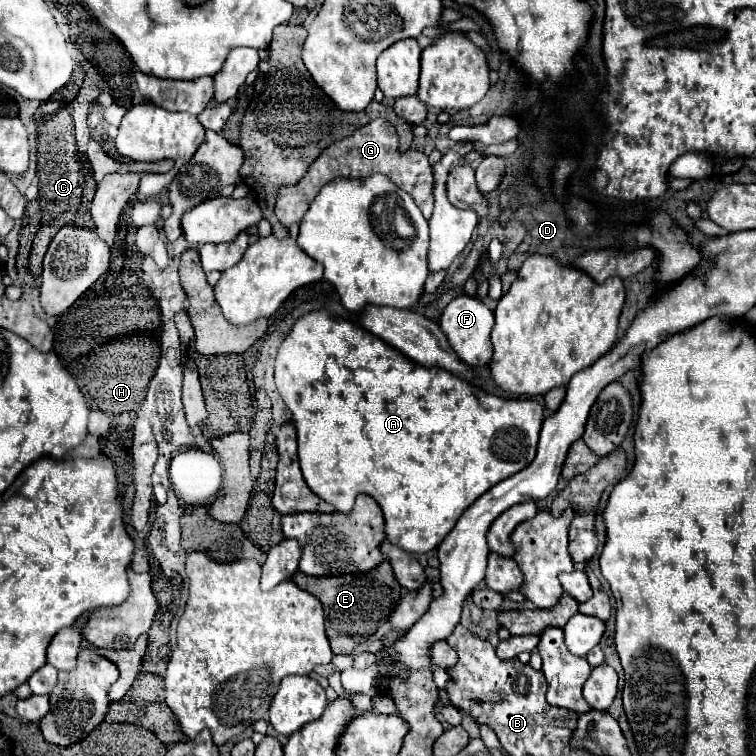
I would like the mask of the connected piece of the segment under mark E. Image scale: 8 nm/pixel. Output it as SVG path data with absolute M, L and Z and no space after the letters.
M384 560L370 572L346 576L306 576L302 572L292 578L302 590L316 596L324 606L326 634L334 654L352 654L360 644L380 638L390 630L390 614L400 600L400 584L392 574L392 566Z

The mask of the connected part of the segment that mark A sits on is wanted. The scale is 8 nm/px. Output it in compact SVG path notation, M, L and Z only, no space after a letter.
M326 310L308 312L294 322L292 330L288 332L288 336L284 338L284 342L278 350L274 378L276 378L276 388L278 388L284 404L292 412L292 424L298 434L298 460L304 480L310 486L310 490L316 496L320 496L324 502L332 504L338 512L348 512L360 492L370 494L384 512L388 542L392 542L394 546L400 546L402 550L406 550L410 554L426 554L430 550L436 550L438 544L442 542L442 538L456 526L460 514L468 506L472 506L484 492L488 492L500 480L506 480L512 474L526 468L536 456L538 434L540 434L540 426L544 420L542 406L536 400L508 400L508 398L480 392L474 384L454 376L452 372L444 370L444 368L426 368L422 364L412 362L402 352L398 352L396 348L392 348L378 336L364 330L360 324L352 324L348 320L336 318Z

